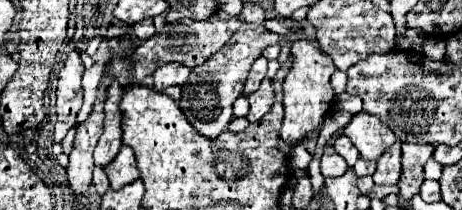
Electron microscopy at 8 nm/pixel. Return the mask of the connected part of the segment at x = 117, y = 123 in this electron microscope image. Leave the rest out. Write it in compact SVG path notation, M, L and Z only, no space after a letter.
M117 81L107 89L107 101L105 101L105 131L95 147L95 165L107 167L121 149L121 111L119 101L125 93L125 87L121 87Z

